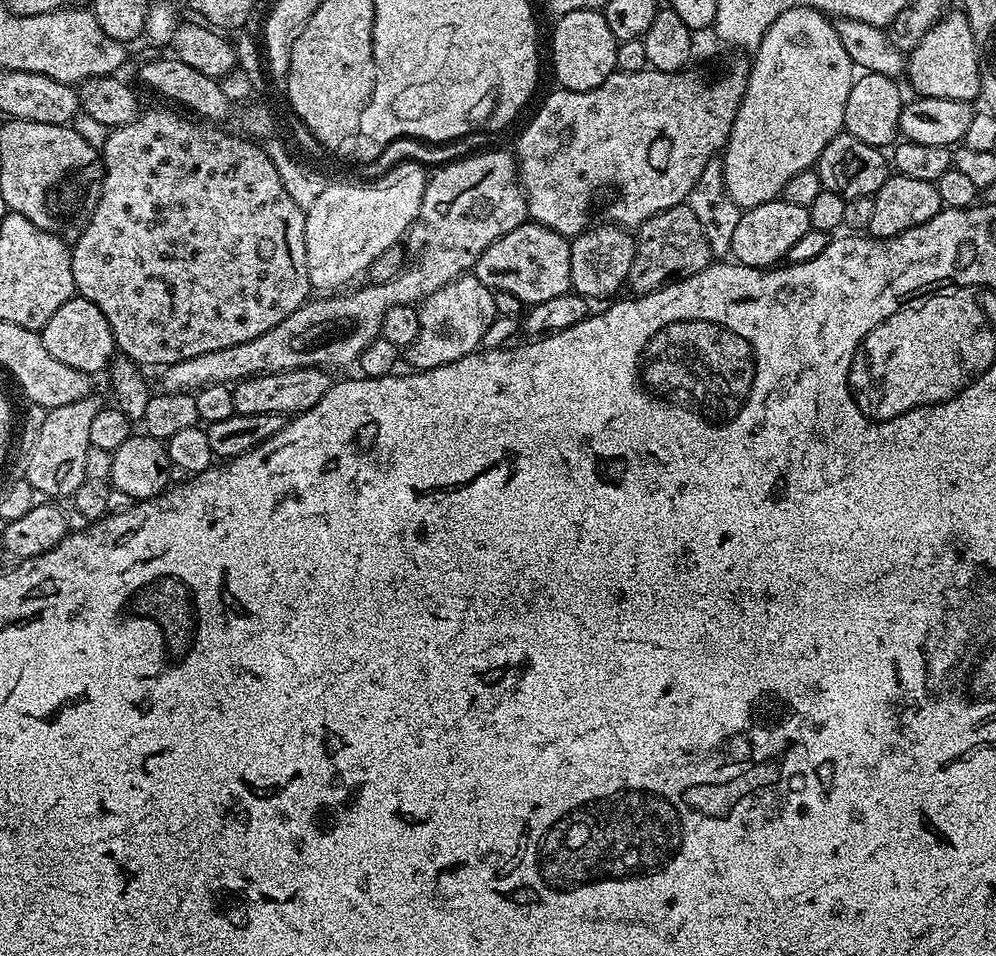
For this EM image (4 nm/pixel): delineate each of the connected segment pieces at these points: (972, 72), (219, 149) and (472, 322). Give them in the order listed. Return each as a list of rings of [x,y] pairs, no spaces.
[[[963,11],[945,14],[918,42],[906,60],[906,80],[912,83],[917,97],[950,98],[975,101],[980,96],[980,59],[976,53],[974,34]]]
[[[152,108],[149,112],[141,111],[129,124],[109,131],[102,149],[104,180],[100,183],[98,206],[87,226],[80,231],[79,238],[71,245],[77,293],[94,302],[94,306],[106,314],[119,355],[128,356],[138,366],[177,364],[186,358],[198,358],[214,350],[226,350],[230,346],[250,342],[250,338],[258,338],[258,334],[266,334],[266,330],[278,326],[282,318],[290,318],[290,314],[302,307],[313,291],[306,274],[305,209],[300,208],[290,194],[286,194],[286,186],[282,186],[282,178],[278,178],[278,170],[274,170],[271,155],[240,136],[223,132],[220,126],[196,118],[189,119],[164,108]]]
[[[474,274],[459,276],[452,284],[430,294],[419,305],[418,338],[406,350],[406,360],[416,370],[446,366],[477,351],[482,336],[497,318],[494,294]]]

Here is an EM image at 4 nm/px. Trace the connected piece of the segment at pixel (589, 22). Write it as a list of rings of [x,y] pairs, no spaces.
[[[583,8],[574,10],[559,17],[555,21],[556,29],[552,32],[552,64],[556,67],[556,76],[560,79],[559,87],[570,92],[585,92],[591,88],[597,88],[611,72],[617,71],[616,45],[618,41],[614,34],[610,34],[610,26],[606,26],[606,18],[603,11],[595,8]]]

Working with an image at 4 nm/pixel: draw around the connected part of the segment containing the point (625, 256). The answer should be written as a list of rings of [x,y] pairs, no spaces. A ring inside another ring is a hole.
[[[602,224],[588,229],[580,236],[571,237],[570,282],[571,291],[577,292],[589,302],[607,301],[625,287],[630,274],[630,262],[634,262],[636,242],[631,231],[615,224]],[[607,296],[612,296],[608,297]]]

